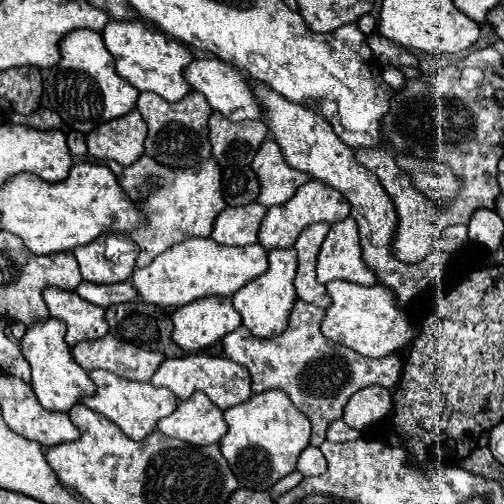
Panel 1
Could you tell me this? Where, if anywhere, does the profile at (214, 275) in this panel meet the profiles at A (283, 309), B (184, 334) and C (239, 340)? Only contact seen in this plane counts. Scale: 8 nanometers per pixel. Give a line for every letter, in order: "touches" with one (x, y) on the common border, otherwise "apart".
A: touches (256, 276)
B: touches (200, 298)
C: apart

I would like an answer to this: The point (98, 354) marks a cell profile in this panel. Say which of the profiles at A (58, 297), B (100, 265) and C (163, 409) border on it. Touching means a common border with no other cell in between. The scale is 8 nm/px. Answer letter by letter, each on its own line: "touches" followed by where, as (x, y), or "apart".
A: touches (89, 339)
B: apart
C: touches (119, 375)

